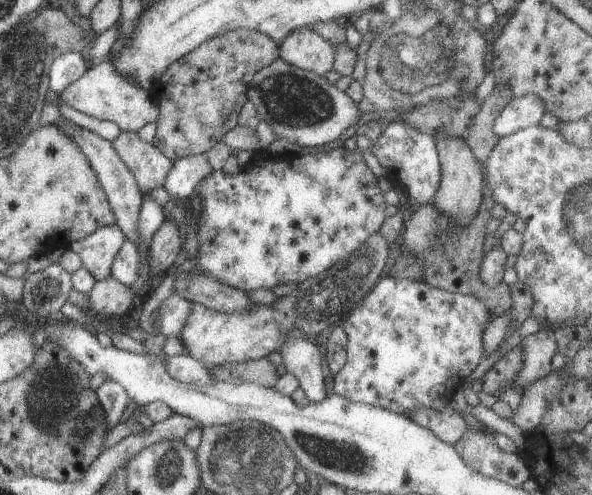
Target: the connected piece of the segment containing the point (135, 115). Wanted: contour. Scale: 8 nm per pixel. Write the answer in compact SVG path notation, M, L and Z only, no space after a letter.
M107 59L87 67L86 71L76 78L58 95L62 104L98 121L115 123L123 132L135 132L147 123L154 123L158 117L158 106L150 101L149 92L139 86L133 86L121 76Z

